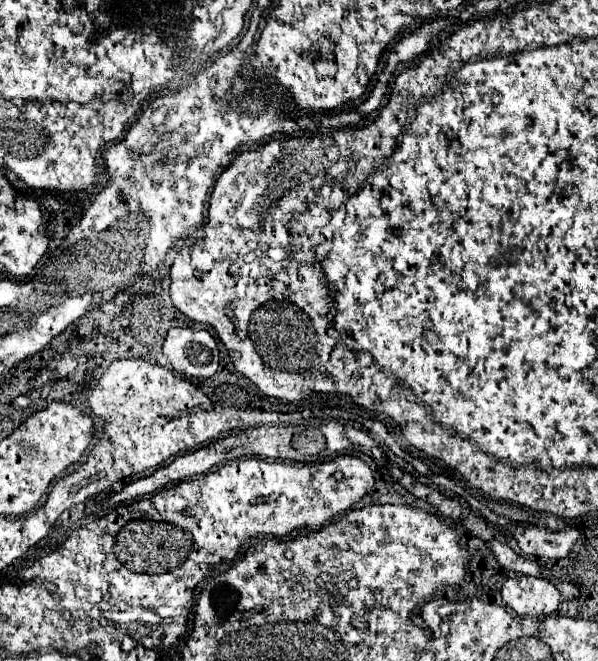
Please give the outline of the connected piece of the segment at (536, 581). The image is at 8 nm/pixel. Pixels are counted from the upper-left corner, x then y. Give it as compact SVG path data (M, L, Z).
M533 576L505 580L501 596L519 616L549 616L557 612L559 606L557 588L549 580Z

